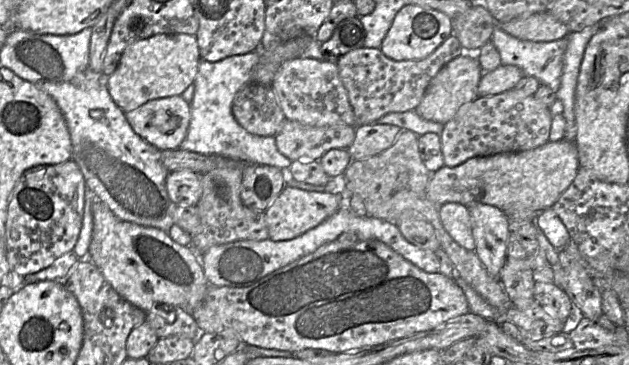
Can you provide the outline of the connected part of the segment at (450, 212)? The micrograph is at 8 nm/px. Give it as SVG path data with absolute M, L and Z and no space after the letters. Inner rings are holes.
M456 202L445 203L439 207L439 216L443 227L454 241L467 250L475 250L476 244L467 206Z

